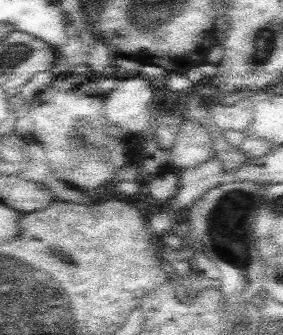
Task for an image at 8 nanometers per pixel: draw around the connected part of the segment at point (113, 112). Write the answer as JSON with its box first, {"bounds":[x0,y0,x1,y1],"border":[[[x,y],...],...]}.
{"bounds":[105,78,155,132],"border":[[[129,78],[121,80],[119,86],[115,85],[114,89],[107,95],[105,102],[106,124],[116,126],[120,132],[138,132],[147,128],[151,118],[149,116],[149,106],[155,102],[155,88],[151,86],[149,80],[145,78]]]}

